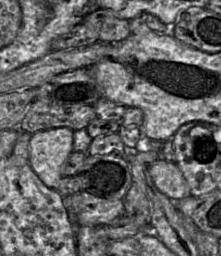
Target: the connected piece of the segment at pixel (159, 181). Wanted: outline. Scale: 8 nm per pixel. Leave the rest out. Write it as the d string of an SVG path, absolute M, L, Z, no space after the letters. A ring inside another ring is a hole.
M160 158L148 166L148 174L158 191L174 203L191 196L189 185L175 163Z

